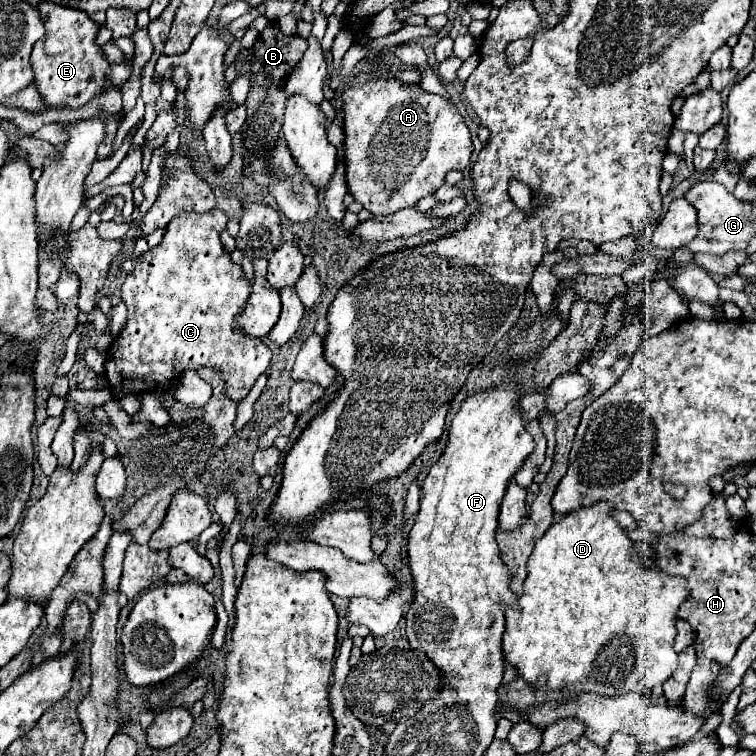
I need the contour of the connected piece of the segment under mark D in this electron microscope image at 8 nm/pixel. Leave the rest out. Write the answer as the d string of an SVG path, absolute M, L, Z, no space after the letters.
M597 501L589 507L583 507L575 513L565 515L565 519L561 519L559 523L555 523L553 527L549 527L549 531L537 541L529 561L527 561L527 579L525 579L525 587L523 587L523 595L519 597L519 609L511 609L505 607L505 617L507 617L507 625L505 625L505 635L503 635L503 655L507 661L511 661L517 671L519 677L523 677L529 683L537 683L539 679L545 679L543 689L545 691L559 691L561 695L575 695L581 691L591 691L591 693L599 693L599 695L623 695L629 691L639 691L639 693L649 693L653 685L663 683L665 679L669 679L669 675L677 669L677 653L673 649L675 643L675 635L677 635L677 609L679 605L689 597L689 587L687 587L687 579L683 579L681 575L673 577L673 575L665 575L659 569L653 569L653 559L641 555L635 549L635 543L629 539L629 535L619 527L619 523L613 519L613 509L609 507L607 501Z

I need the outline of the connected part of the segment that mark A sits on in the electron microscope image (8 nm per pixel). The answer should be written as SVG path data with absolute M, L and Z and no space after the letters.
M387 63L369 65L363 73L375 77L343 91L347 185L365 209L373 215L385 215L431 195L443 185L447 171L465 171L473 145L463 117L449 99L431 95L421 85L385 79Z

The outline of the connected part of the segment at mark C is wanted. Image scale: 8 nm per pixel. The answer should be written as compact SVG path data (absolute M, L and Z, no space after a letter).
M216 208L213 209L213 211L207 211L207 213L185 212L181 213L181 215L177 215L177 217L173 217L171 223L167 225L167 231L165 231L165 235L163 235L163 241L161 241L157 247L149 249L149 251L143 255L141 263L135 265L133 273L127 275L127 279L125 279L125 283L123 283L123 287L121 287L121 297L123 297L123 301L125 301L125 305L127 305L127 325L125 325L123 333L111 343L111 347L109 347L109 359L107 359L107 363L105 363L105 375L107 375L109 385L111 385L113 391L115 391L115 397L129 395L129 393L151 391L151 389L155 389L155 387L161 385L161 383L177 381L187 369L197 369L199 365L211 365L211 367L217 367L217 369L223 371L223 377L225 377L225 383L227 383L227 387L225 387L227 397L231 397L233 401L241 401L241 399L249 393L249 389L253 387L255 379L269 367L271 349L269 349L261 339L251 339L251 337L243 335L241 331L235 331L235 325L233 325L233 323L235 323L235 317L245 309L245 301L249 299L251 287L249 287L249 283L245 281L245 275L243 275L241 265L235 265L235 263L231 261L231 255L225 251L225 247L223 247L223 243L221 243L221 231L225 229L225 225L227 225L227 213Z

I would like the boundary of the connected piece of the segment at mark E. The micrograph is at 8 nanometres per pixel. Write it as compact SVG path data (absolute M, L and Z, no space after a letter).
M51 1L39 3L39 15L45 25L45 35L33 45L31 63L35 71L35 87L47 107L79 109L95 97L95 91L111 87L111 63L95 43L99 23L85 11L61 7Z

